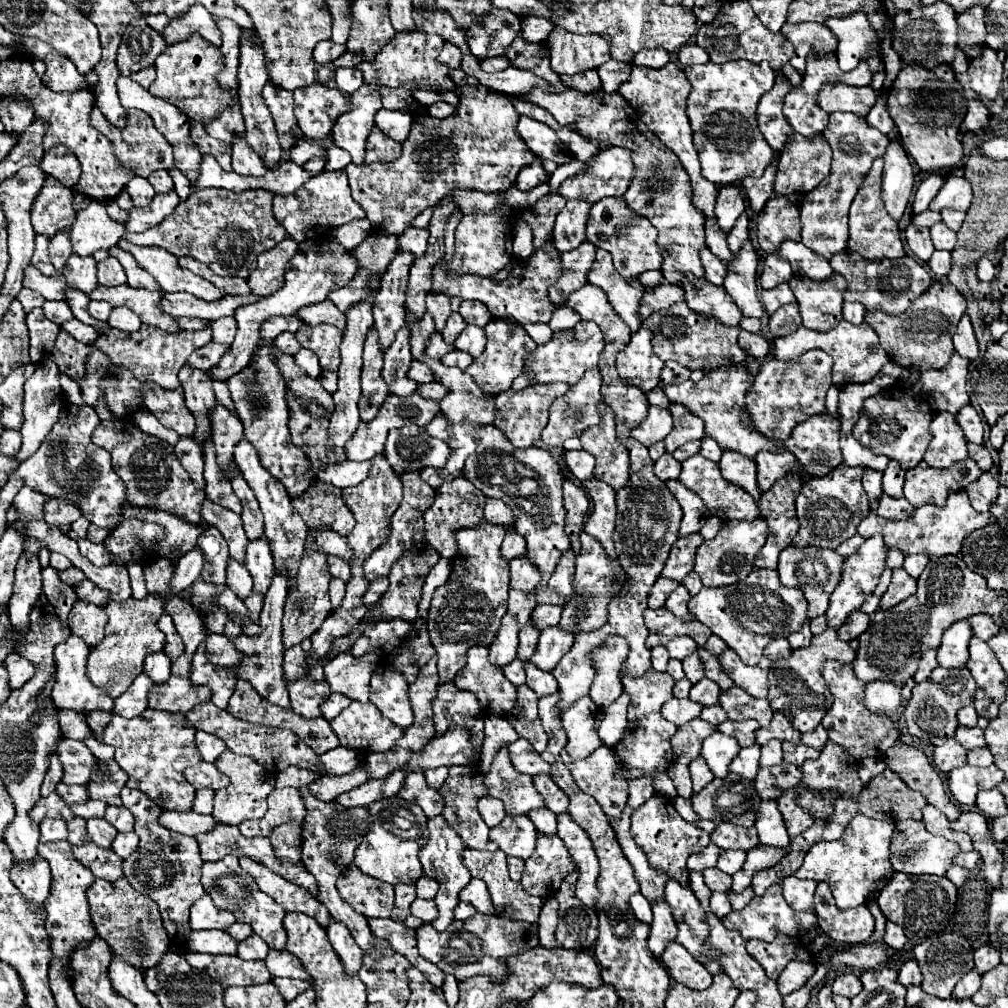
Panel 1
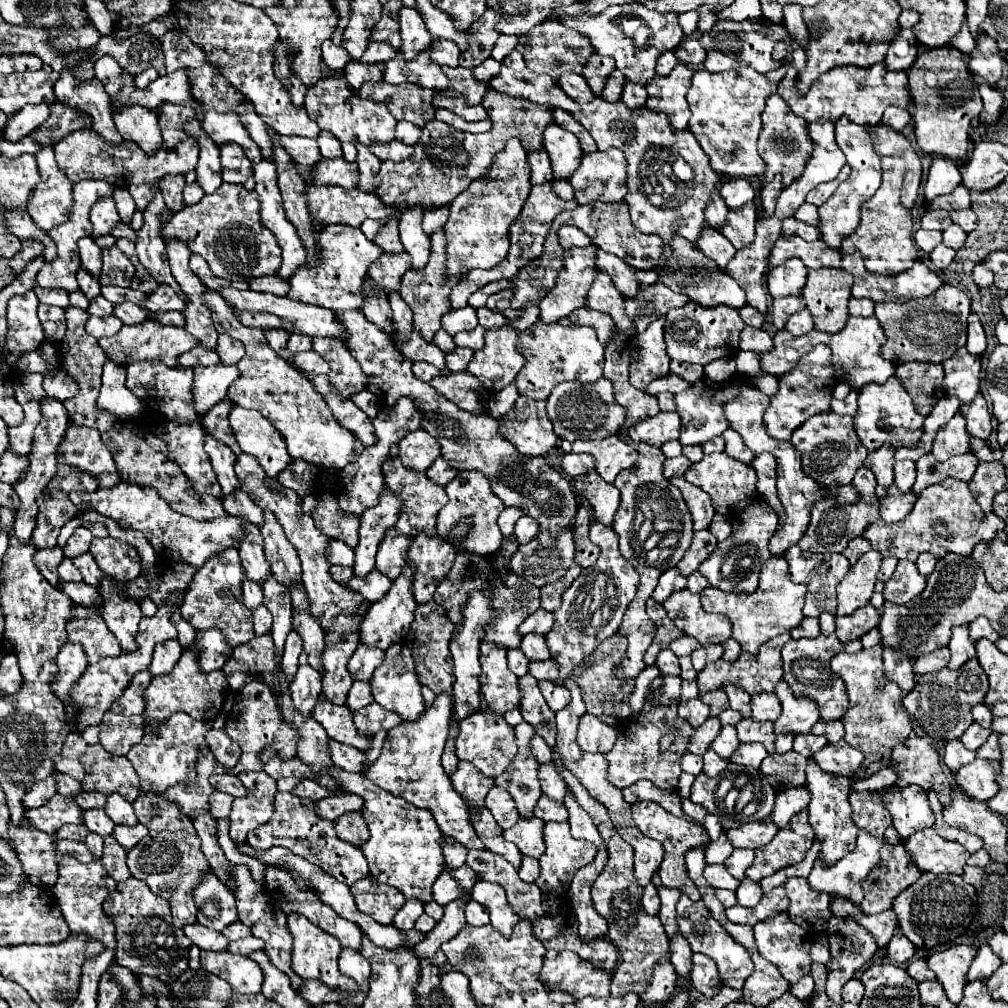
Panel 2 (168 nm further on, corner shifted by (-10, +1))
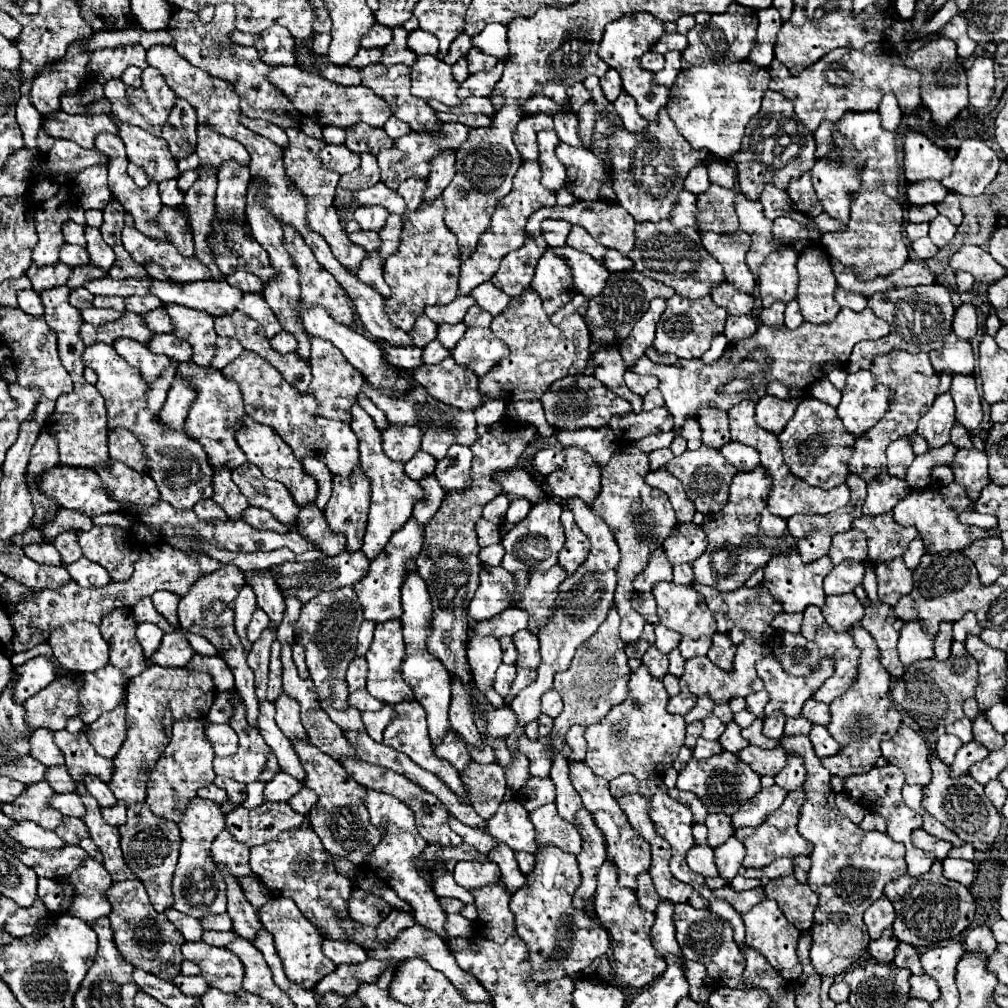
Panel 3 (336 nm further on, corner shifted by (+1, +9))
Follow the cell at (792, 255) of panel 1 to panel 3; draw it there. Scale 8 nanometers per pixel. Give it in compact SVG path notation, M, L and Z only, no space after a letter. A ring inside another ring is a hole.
M737 192L735 210L739 216L741 230L751 236L751 248L747 252L747 266L753 274L757 274L757 270L763 264L763 260L767 258L767 254L777 248L793 248L795 252L803 252L805 248L817 244L815 240L799 240L793 244L781 244L779 240L775 240L773 232L771 232L773 222L763 216L761 202L747 200L741 192Z

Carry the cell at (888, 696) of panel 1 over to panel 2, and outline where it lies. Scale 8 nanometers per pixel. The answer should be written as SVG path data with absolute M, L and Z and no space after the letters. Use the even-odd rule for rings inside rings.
M884 648L884 668L890 680L894 680L904 692L910 692L910 688L914 686L914 672L908 656L900 656L900 652Z

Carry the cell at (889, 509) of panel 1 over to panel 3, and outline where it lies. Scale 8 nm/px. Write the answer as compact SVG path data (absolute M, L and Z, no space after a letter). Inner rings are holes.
M881 472L873 482L867 484L867 498L863 504L863 514L877 516L891 512L897 502L909 494L909 484L901 478L893 478L887 472Z

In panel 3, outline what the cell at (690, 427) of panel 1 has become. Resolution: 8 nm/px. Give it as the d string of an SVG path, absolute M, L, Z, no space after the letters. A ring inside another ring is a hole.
M841 308L837 318L829 324L809 324L803 322L797 330L789 330L787 326L767 326L761 324L757 328L757 332L753 334L753 338L749 340L739 340L739 342L731 342L725 350L725 354L715 362L715 364L701 364L699 360L679 360L677 364L665 366L652 362L647 356L641 356L641 360L633 366L633 370L637 374L651 374L659 378L659 390L665 398L665 408L669 410L669 414L675 420L673 432L679 434L683 428L683 422L689 418L697 418L701 408L711 406L711 408L719 408L719 410L729 410L733 404L739 404L741 400L759 400L761 396L765 396L765 386L773 380L779 380L785 386L799 386L799 388L807 388L811 382L825 376L825 366L827 362L833 368L843 368L849 362L851 350L857 342L861 340L877 340L881 336L885 336L889 332L889 324L885 320L881 320L879 316L875 316L869 308L865 308L863 312L853 312L849 308Z

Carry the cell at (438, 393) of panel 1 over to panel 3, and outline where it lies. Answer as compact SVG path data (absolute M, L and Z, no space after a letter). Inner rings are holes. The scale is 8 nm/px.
M451 356L437 366L423 364L415 368L413 374L435 400L443 400L461 410L475 410L481 406L479 378L469 368L457 366Z

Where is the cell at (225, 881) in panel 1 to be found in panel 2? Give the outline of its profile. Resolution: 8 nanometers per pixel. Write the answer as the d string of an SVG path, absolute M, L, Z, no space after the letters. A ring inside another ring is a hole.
M236 866L232 868L232 882L230 886L234 888L234 896L236 896L236 904L238 904L238 920L242 924L246 924L252 934L260 940L264 940L264 952L268 954L270 962L282 970L290 982L292 982L292 988L300 988L300 984L304 984L302 978L298 978L290 966L290 958L292 958L292 936L286 928L286 914L280 910L280 906L276 904L276 900L264 890L264 886L256 884L248 872L246 866Z

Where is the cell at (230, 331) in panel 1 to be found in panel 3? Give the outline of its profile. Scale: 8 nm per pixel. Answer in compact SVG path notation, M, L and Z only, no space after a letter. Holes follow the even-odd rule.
M219 336L217 338L217 348L215 348L215 358L213 358L211 366L221 370L221 368L225 368L225 364L229 364L241 352L243 352L243 346L235 338Z

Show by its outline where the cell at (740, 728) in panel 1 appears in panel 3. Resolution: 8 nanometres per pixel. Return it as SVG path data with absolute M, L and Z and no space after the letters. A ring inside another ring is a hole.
M757 718L751 726L741 728L741 736L747 738L753 746L759 746L759 748L773 748L773 746L777 746L779 740L769 740L767 736L761 734L761 728L763 728L763 718Z

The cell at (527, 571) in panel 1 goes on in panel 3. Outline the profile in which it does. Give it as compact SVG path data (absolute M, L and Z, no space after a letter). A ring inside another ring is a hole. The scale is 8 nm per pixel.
M541 500L541 504L535 504L527 518L513 526L501 540L505 548L505 556L501 566L509 572L547 572L551 566L557 564L557 556L563 548L565 536L563 536L563 526L559 522L559 516L563 512L563 506L557 500Z

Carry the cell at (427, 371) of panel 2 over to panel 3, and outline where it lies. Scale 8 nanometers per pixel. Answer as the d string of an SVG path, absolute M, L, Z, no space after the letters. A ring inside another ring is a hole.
M387 346L387 360L393 366L405 368L405 370L415 370L423 364L423 350L413 346L413 348L397 348L397 346Z

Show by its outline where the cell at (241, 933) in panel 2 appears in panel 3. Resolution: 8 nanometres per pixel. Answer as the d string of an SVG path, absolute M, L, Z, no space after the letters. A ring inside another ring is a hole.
M213 914L213 916L205 916L201 918L201 924L205 930L231 930L233 924L229 920L229 914Z

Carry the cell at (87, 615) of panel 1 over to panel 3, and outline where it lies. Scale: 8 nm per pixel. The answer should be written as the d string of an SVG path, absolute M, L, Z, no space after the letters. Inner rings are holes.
M77 620L65 622L49 636L53 656L71 672L95 672L109 664L109 644L97 624Z

